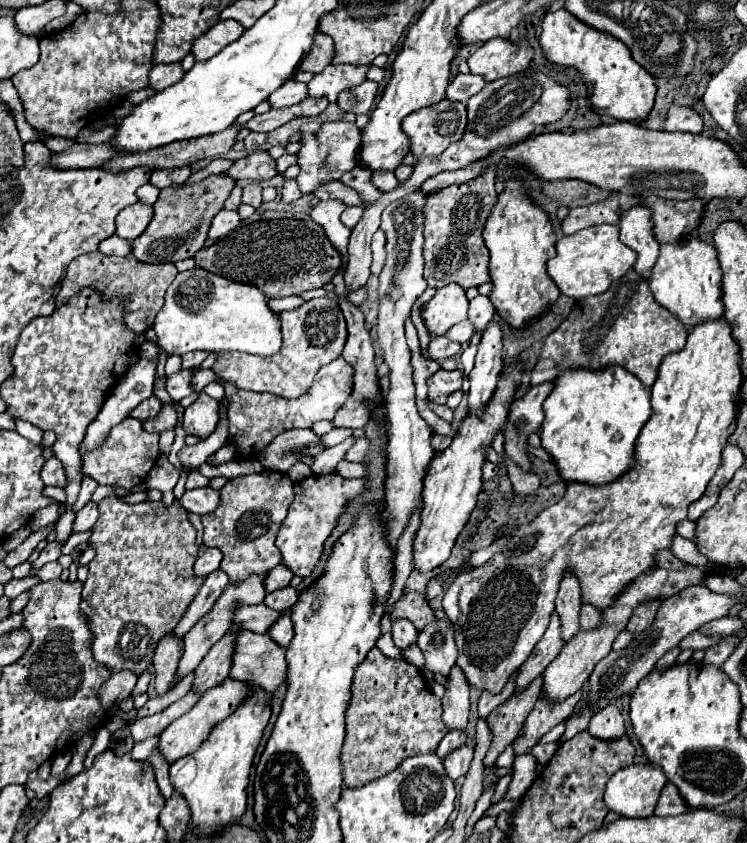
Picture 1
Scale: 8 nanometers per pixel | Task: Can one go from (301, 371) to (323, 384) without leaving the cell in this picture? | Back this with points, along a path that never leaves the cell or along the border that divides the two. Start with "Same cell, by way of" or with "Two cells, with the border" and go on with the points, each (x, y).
Two cells, with the border (239, 389), (255, 393), (270, 393), (285, 399), (296, 399), (311, 387), (313, 379), (322, 366), (329, 364), (332, 360), (342, 355)

